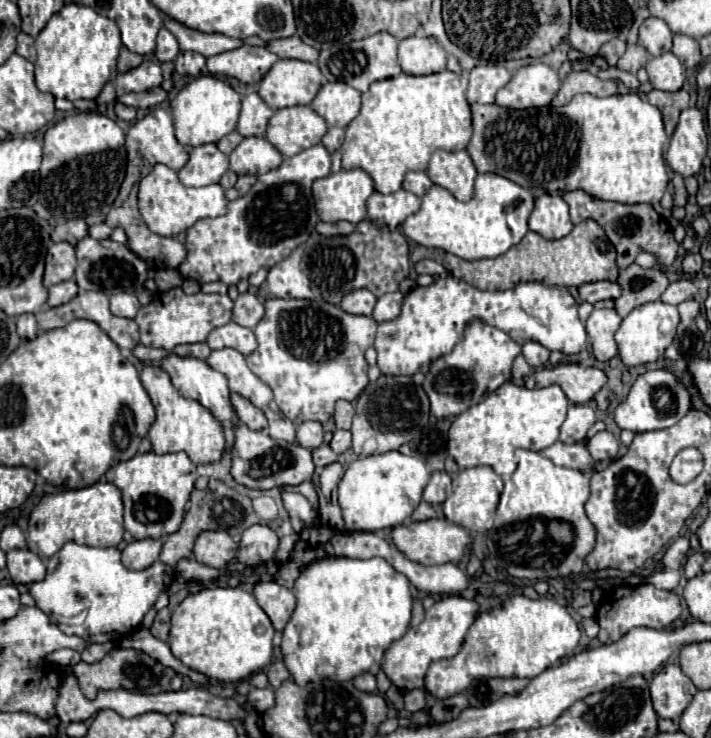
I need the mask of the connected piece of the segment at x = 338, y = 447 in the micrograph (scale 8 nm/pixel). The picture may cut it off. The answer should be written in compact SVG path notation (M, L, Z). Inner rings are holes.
M334 430L334 438L330 440L330 448L336 452L336 454L342 454L350 448L352 444L352 434L348 430Z

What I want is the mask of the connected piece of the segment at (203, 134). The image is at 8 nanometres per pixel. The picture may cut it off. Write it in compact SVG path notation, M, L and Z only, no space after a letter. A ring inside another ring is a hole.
M214 76L194 78L176 94L176 98L170 104L172 104L176 140L186 148L194 148L208 142L216 144L220 138L236 130L236 120L240 114L240 96L232 90L230 84Z

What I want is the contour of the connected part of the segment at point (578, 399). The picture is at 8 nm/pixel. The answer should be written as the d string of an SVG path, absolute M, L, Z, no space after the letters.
M556 364L540 368L532 374L532 386L542 388L560 384L564 394L574 404L586 404L606 384L606 374L600 368L586 368L580 364Z

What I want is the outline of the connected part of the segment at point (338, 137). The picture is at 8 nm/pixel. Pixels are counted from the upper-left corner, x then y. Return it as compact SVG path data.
M328 128L328 132L324 134L322 138L322 146L328 150L328 152L334 152L342 146L344 142L344 130L342 128Z

